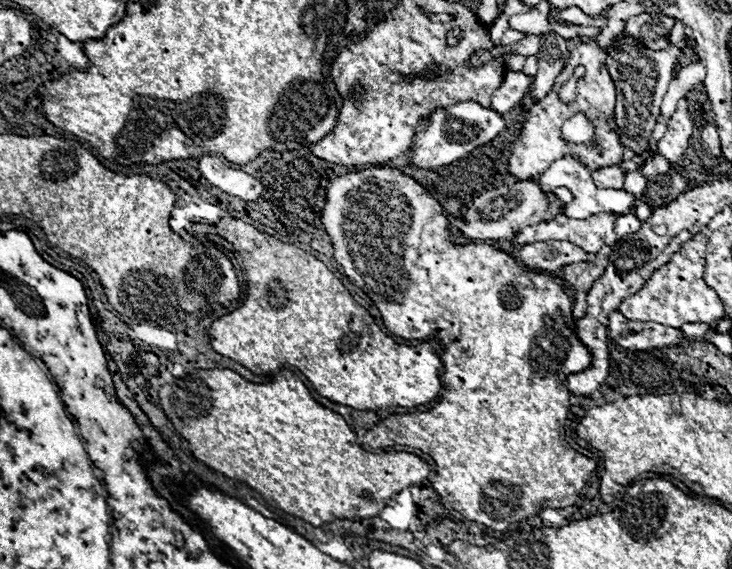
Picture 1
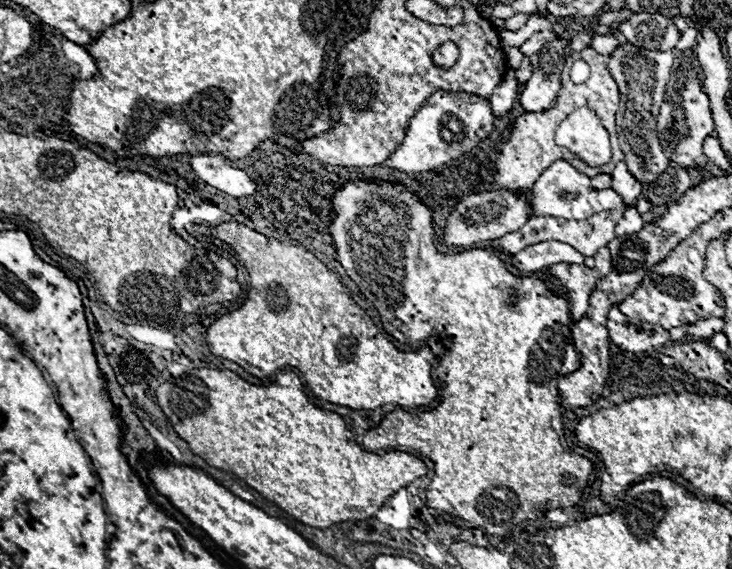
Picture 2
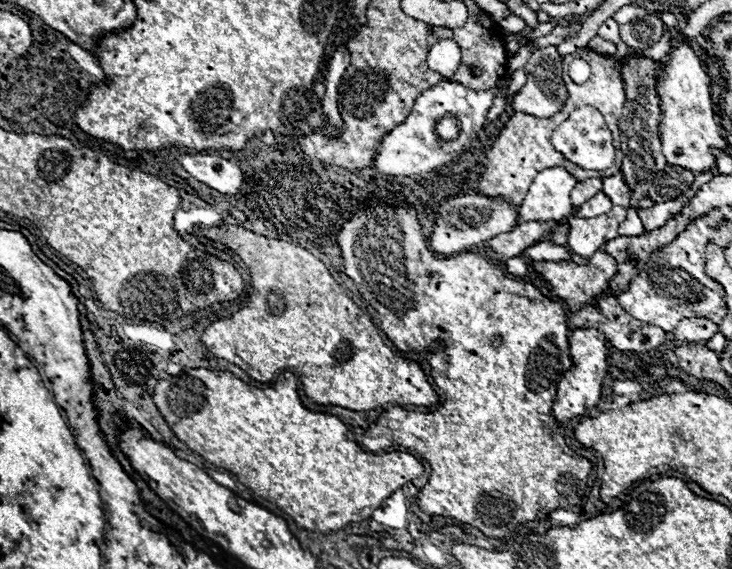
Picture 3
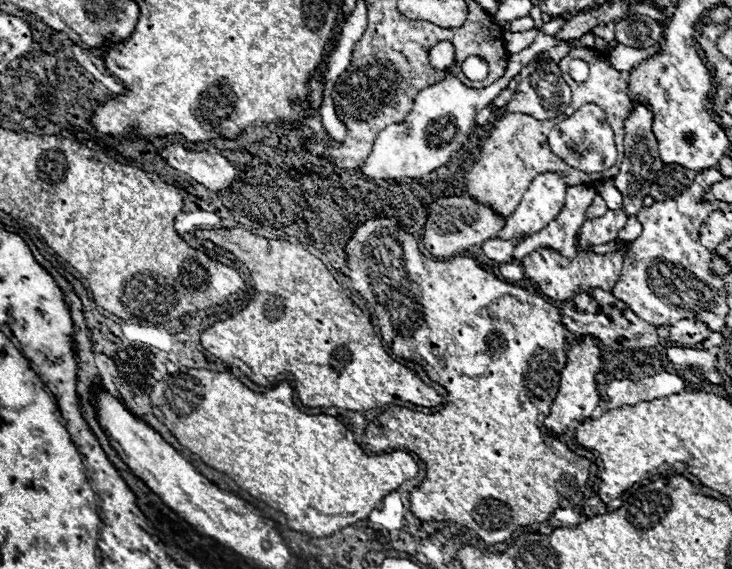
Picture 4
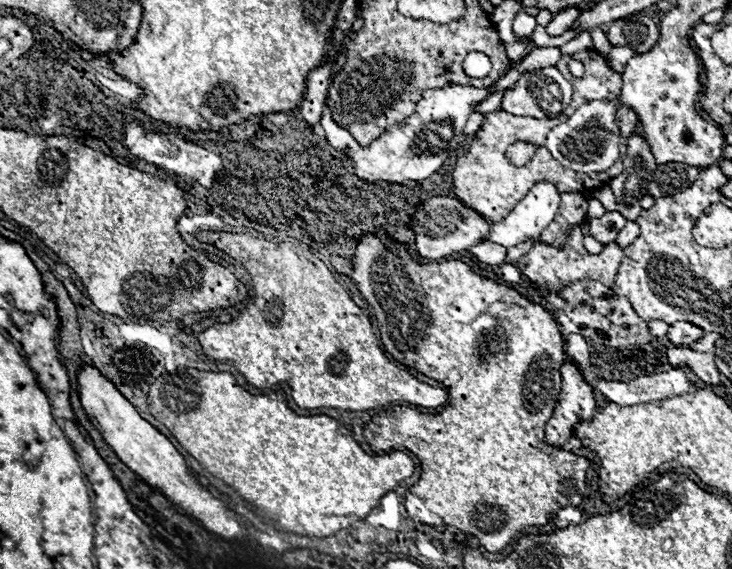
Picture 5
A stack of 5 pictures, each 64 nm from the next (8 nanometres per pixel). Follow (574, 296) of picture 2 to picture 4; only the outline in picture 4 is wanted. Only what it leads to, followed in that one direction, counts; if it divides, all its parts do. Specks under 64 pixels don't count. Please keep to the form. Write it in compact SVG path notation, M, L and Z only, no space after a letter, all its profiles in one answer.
M538 248L532 254L528 254L526 258L522 258L522 266L524 266L524 272L528 274L528 278L540 286L542 294L546 294L554 300L568 300L568 298L584 294L592 288L604 288L610 292L622 272L622 254L620 252L594 254L594 252L578 250L578 258L568 260L554 250Z

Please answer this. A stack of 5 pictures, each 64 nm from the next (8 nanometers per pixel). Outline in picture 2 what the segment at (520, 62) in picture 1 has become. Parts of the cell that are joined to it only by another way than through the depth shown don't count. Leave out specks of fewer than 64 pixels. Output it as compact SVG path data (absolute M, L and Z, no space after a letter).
M506 48L504 50L504 58L506 58L506 62L508 62L508 66L510 68L518 68L520 66L520 62L522 62L522 58L524 58L524 54L518 50L518 48Z

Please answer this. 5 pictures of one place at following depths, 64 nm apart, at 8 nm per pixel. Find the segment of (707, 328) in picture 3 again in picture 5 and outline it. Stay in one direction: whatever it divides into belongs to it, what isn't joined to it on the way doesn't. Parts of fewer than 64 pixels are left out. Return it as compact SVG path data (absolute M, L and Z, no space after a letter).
M678 321L670 325L667 332L667 337L674 346L692 346L698 338L704 336L702 328L692 326L692 323Z

